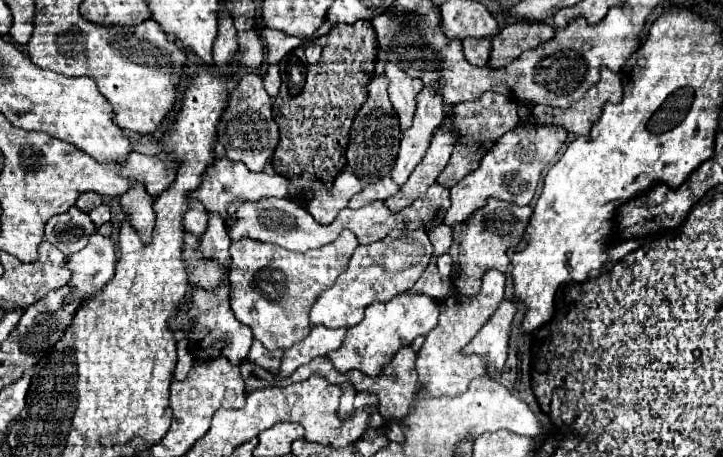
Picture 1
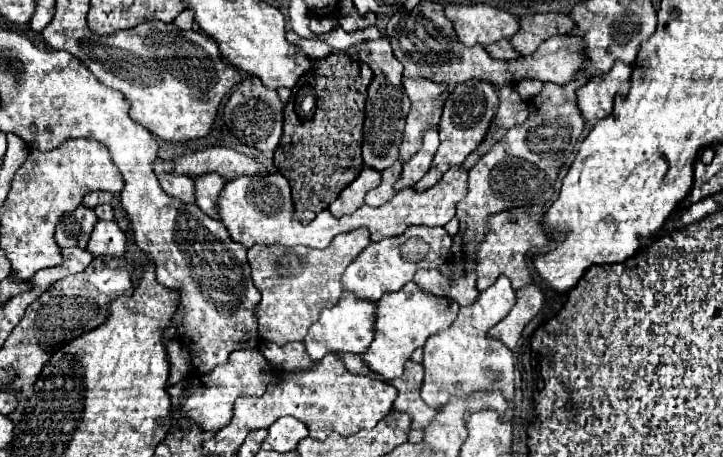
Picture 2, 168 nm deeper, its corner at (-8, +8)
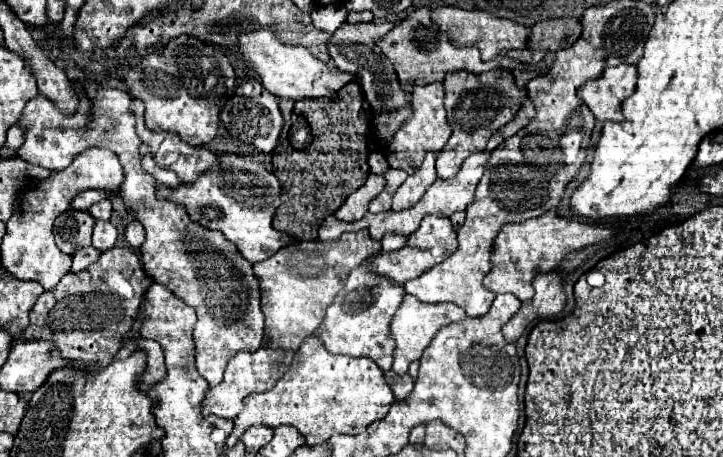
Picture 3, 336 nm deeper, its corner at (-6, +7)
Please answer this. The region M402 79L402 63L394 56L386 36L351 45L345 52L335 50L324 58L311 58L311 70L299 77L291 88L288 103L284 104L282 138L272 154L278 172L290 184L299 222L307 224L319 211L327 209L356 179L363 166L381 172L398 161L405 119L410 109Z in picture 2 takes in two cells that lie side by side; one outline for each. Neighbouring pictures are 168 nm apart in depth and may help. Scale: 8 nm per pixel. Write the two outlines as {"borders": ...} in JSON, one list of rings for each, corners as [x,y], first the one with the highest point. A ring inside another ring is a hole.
{"borders":[[[[386,36],[351,45],[345,52],[349,52],[354,60],[366,62],[373,71],[372,83],[367,89],[361,153],[363,166],[381,172],[398,161],[405,119],[410,109],[410,100],[402,85],[403,66],[394,56]]],[[[335,50],[324,58],[311,58],[311,70],[303,73],[291,88],[288,103],[284,104],[282,138],[272,158],[278,172],[290,184],[293,207],[301,223],[313,221],[319,211],[327,209],[362,171],[365,103],[372,78],[372,68],[366,62],[354,60],[349,52]]]]}

